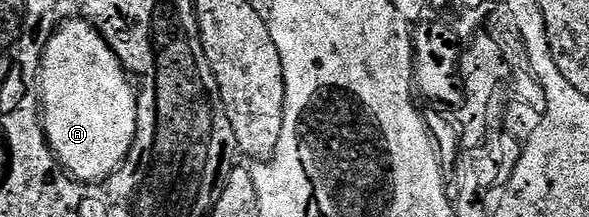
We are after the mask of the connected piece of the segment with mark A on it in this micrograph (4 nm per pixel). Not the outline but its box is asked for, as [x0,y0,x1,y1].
[38,20,138,183]

